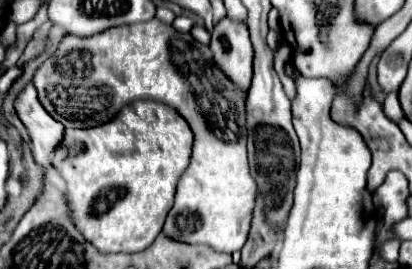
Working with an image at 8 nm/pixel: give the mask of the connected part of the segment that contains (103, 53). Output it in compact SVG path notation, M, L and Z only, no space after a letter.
M151 19L147 23L113 27L93 37L81 39L67 35L61 39L53 57L49 57L33 77L41 105L47 113L65 127L95 127L115 117L115 113L135 101L151 99L173 107L187 119L193 131L193 153L189 167L179 179L175 191L175 203L163 223L163 235L169 239L181 239L183 243L205 243L215 251L233 253L245 245L251 213L255 205L255 181L249 175L247 161L247 131L245 131L245 101L237 95L233 83L213 65L213 55L207 45L197 43L189 33L179 33L171 25Z

